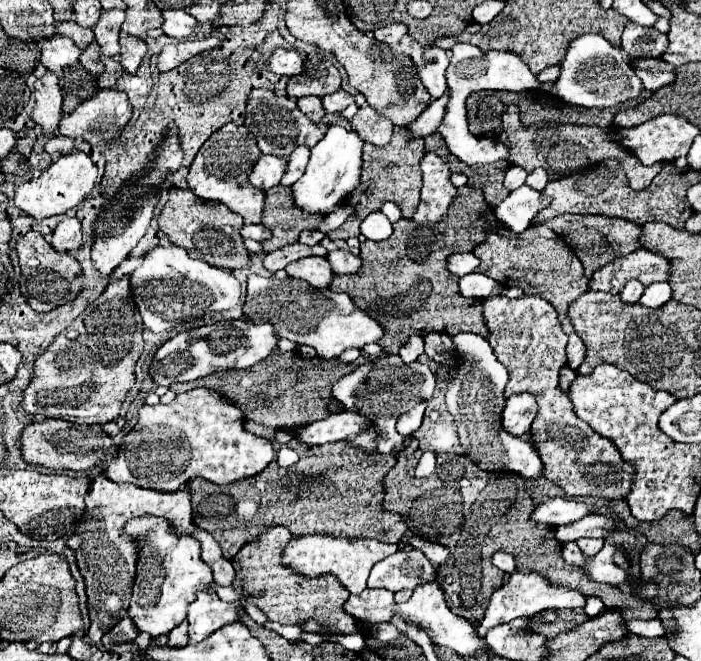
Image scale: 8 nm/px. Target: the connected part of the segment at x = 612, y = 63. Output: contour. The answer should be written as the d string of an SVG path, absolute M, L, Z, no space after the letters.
M581 35L575 41L571 41L567 55L559 67L561 67L559 79L553 83L545 83L543 89L555 85L555 89L559 91L557 95L569 105L597 107L597 109L615 107L619 103L637 99L643 91L643 83L629 67L627 57L621 57L621 49L613 47L601 35Z

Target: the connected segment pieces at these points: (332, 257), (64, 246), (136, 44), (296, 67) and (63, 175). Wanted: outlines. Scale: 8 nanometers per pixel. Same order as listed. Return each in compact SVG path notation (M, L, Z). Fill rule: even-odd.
M337 249L337 251L331 251L327 255L327 259L331 263L331 269L337 275L355 275L361 269L361 257L359 255L353 255L351 251Z
M67 217L55 227L49 243L59 251L73 251L81 247L81 237L81 221L77 217Z
M121 35L119 39L121 43L121 53L119 53L119 63L129 71L135 73L143 61L143 57L147 55L147 43L139 37L131 37L131 35Z
M275 49L267 67L277 75L295 77L303 71L303 57L295 49Z
M75 151L75 153L59 157L59 161L55 161L49 169L45 169L41 173L41 177L19 185L15 189L17 205L25 213L29 213L31 217L37 217L37 219L61 215L61 213L69 211L69 209L73 209L75 205L79 205L93 191L95 179L97 179L97 167L91 161L91 157L81 153L81 151Z

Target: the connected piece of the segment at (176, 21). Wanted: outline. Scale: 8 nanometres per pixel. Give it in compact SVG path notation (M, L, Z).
M167 9L163 11L163 31L165 35L169 37L175 37L175 39L187 39L193 31L199 31L201 33L201 27L197 23L197 19L189 13L185 13L183 9Z

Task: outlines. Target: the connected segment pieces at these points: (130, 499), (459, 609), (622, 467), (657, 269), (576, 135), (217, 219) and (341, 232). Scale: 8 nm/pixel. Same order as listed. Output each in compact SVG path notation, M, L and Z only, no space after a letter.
M97 475L91 483L91 489L85 499L85 515L79 521L79 527L75 535L67 539L67 545L75 551L79 569L87 583L87 599L89 599L89 639L93 643L99 643L101 637L119 621L123 615L127 615L127 605L131 599L131 587L135 581L135 561L137 561L137 545L129 537L123 537L123 523L137 515L159 515L167 517L177 533L191 533L201 541L201 559L210 566L218 585L231 586L235 569L231 561L223 557L223 551L219 543L207 533L205 529L199 529L191 525L191 495L187 493L187 487L179 489L177 493L159 493L155 489L139 489L137 485L125 483L117 485L115 481L107 481L107 477Z
M443 453L437 455L437 469L429 477L417 479L415 477L415 501L411 501L411 513L407 513L407 525L409 529L429 541L441 543L451 551L451 561L447 565L441 565L437 571L437 583L441 583L441 589L445 593L445 601L449 609L471 623L477 623L483 619L483 613L487 609L487 601L491 599L491 593L503 585L503 571L493 567L491 557L497 551L507 551L515 557L515 565L521 565L521 569L531 569L539 575L545 575L551 585L567 587L581 591L583 595L597 595L603 599L605 607L623 607L625 613L629 613L629 599L635 595L631 589L617 589L613 585L601 585L591 579L587 579L581 569L571 567L561 557L561 543L553 539L553 527L551 525L539 525L537 521L531 521L531 513L535 509L535 501L529 495L529 481L523 481L517 473L487 473L481 471L467 455L455 455L455 453Z
M505 295L485 299L485 323L491 329L487 341L491 343L497 359L509 369L511 381L505 387L505 397L529 391L535 395L539 411L533 421L533 439L547 479L571 497L603 497L607 501L627 499L635 479L631 463L623 461L615 443L595 433L573 411L571 399L559 389L559 369L565 365L567 335L561 329L557 311L541 297L509 299Z
M637 249L627 255L625 265L627 267L617 263L615 267L615 293L621 293L629 279L639 279L645 285L651 285L655 281L667 281L671 275L671 261L661 253L647 249Z
M509 105L503 115L503 133L499 135L499 141L509 149L509 161L513 165L523 167L527 173L531 173L537 167L547 169L549 179L563 179L569 177L583 167L601 163L603 159L615 159L623 165L629 185L633 189L645 189L651 185L653 177L663 169L663 163L655 163L651 167L645 167L639 163L639 159L625 149L621 149L617 143L609 139L611 129L601 127L583 127L583 125L555 125L555 123L537 123L537 125L523 125L519 119L519 107Z
M169 189L169 201L159 215L159 227L173 245L183 247L193 259L201 259L213 267L233 271L249 267L251 263L249 251L239 233L239 229L243 227L243 219L229 211L229 207L225 207L223 203L199 199L189 189Z
M399 127L393 133L393 139L389 145L385 147L375 147L371 143L365 143L363 147L363 173L361 173L361 185L359 189L355 189L347 201L353 203L357 207L355 217L349 217L339 229L327 233L329 239L349 239L349 237L359 237L359 227L363 223L363 219L371 213L371 211L379 211L381 203L385 201L393 201L401 207L403 217L411 219L415 215L415 209L419 205L419 193L421 193L421 169L419 169L419 161L425 155L425 147L423 147L423 139L415 139L411 137L411 131L407 127Z

